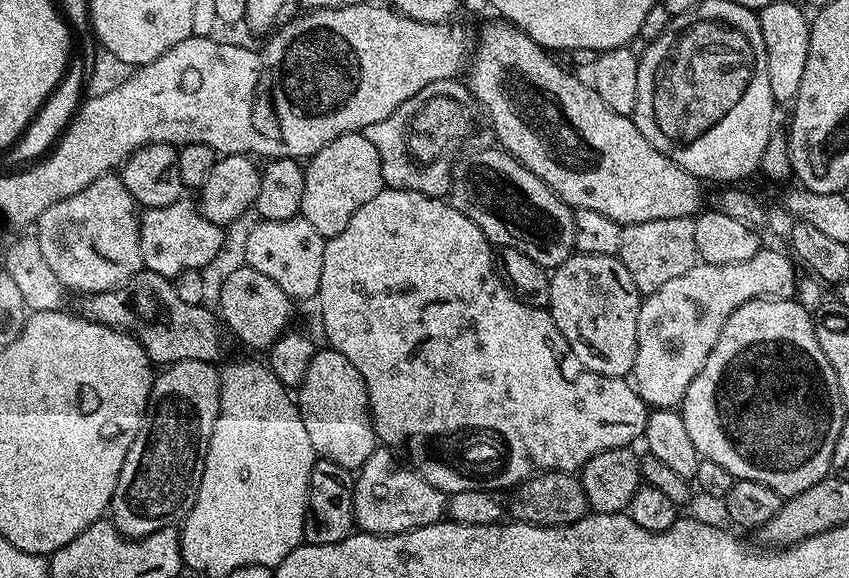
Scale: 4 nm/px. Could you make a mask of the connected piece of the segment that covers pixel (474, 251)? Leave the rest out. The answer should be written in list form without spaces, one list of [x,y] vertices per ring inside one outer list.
[[[385,187],[378,194],[374,194],[374,198],[370,198],[370,202],[366,202],[366,206],[358,209],[358,214],[354,214],[354,218],[350,218],[346,230],[342,230],[342,234],[327,237],[324,246],[324,257],[322,258],[322,282],[320,283],[320,291],[318,293],[318,301],[320,300],[320,320],[324,323],[324,336],[327,347],[333,348],[338,354],[342,354],[349,360],[354,362],[354,370],[358,370],[358,374],[362,374],[362,382],[366,382],[366,394],[368,395],[368,411],[372,413],[372,425],[376,428],[376,439],[384,446],[403,445],[412,435],[421,436],[422,434],[446,434],[450,436],[459,436],[461,434],[469,434],[468,432],[480,432],[480,436],[488,444],[493,444],[496,448],[488,448],[484,452],[484,460],[476,460],[466,465],[464,468],[456,468],[453,464],[443,465],[442,462],[426,462],[426,466],[418,468],[421,476],[426,478],[426,482],[430,482],[430,486],[434,486],[438,490],[446,493],[461,492],[462,490],[486,490],[487,492],[496,492],[500,488],[511,489],[520,483],[521,480],[527,480],[528,477],[536,475],[538,472],[570,472],[575,473],[584,467],[584,464],[590,458],[594,458],[594,454],[598,454],[607,448],[627,448],[635,445],[635,440],[639,441],[644,434],[644,427],[648,421],[649,407],[644,400],[638,395],[635,387],[627,379],[618,376],[599,376],[596,372],[593,376],[580,376],[580,380],[572,380],[572,384],[568,384],[568,372],[560,372],[560,364],[564,364],[564,344],[566,338],[562,338],[562,330],[558,330],[558,326],[554,322],[551,312],[547,307],[531,308],[529,304],[518,302],[518,298],[514,298],[510,294],[510,290],[504,286],[503,280],[500,279],[499,272],[496,271],[496,262],[494,259],[493,245],[488,243],[486,234],[482,234],[482,230],[474,222],[470,222],[470,218],[466,218],[466,214],[462,214],[447,199],[437,198],[435,196],[427,196],[426,194],[418,194],[410,190],[398,190],[397,188]]]

